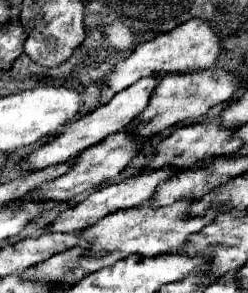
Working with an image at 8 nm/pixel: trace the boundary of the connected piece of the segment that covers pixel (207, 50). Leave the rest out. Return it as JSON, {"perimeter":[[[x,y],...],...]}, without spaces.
{"perimeter":[[[189,20],[177,28],[173,28],[171,32],[159,34],[157,38],[153,38],[151,42],[139,44],[137,50],[115,64],[115,68],[109,72],[109,76],[105,80],[97,80],[97,86],[101,90],[101,98],[99,98],[99,106],[107,104],[113,94],[129,88],[131,84],[135,84],[141,78],[147,76],[155,76],[155,74],[173,74],[173,72],[195,72],[197,68],[211,68],[215,64],[219,56],[219,40],[213,34],[213,30],[209,28],[207,22],[203,20]]]}

